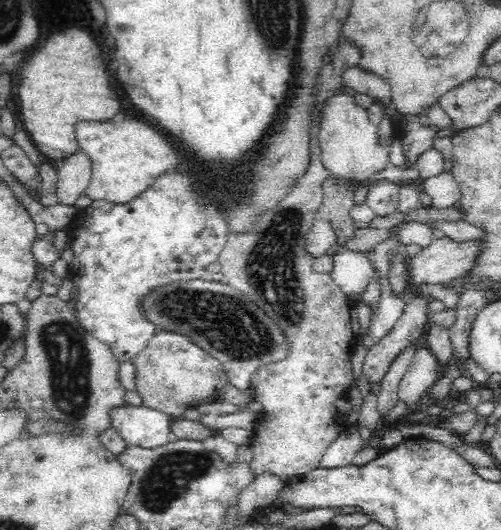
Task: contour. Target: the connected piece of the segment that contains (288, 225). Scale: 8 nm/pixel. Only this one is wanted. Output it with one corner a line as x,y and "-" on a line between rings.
308,161
303,173
289,184
285,195
272,208
256,216
252,228
227,233
227,241
217,260
221,264
223,276
228,278
227,283
237,288
273,320
283,334
288,351
282,360
255,368
250,379
251,394
258,404
262,404
260,412
256,414
258,428
252,433
248,444
253,454
248,463
249,471
256,477
271,472
283,481
310,472
319,466
326,448
348,428
344,413
340,412
336,404
347,400
350,386
354,384
351,357
362,338
359,320
355,303
350,303
330,273
314,271
314,255
306,249
308,231
322,213
322,182
326,178
329,178
329,172
322,162

